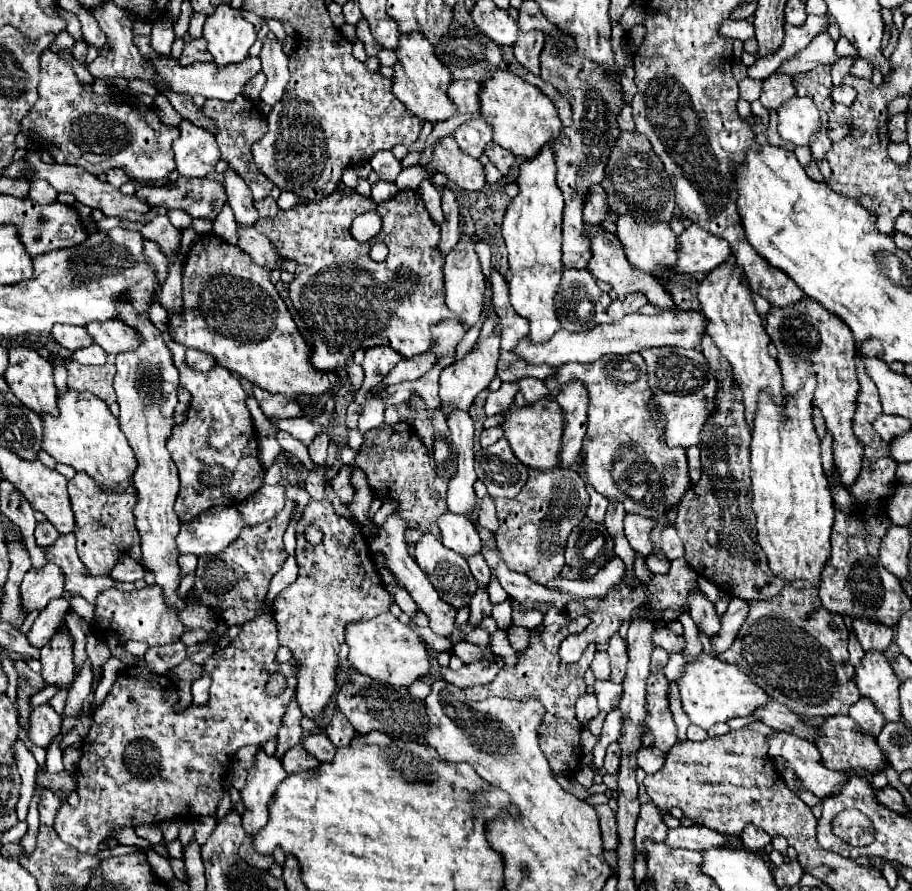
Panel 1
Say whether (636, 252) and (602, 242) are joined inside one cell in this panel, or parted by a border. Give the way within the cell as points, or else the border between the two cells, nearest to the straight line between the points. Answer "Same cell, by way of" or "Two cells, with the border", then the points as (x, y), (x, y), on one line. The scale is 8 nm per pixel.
Two cells, with the border (616, 236), (625, 250), (629, 263), (633, 267), (640, 269), (646, 274), (652, 274), (653, 277), (663, 281)

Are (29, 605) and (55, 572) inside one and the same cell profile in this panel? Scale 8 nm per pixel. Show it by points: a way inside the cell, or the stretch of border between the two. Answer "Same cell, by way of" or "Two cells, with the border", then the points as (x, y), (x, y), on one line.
Same cell, by way of (41, 586)

